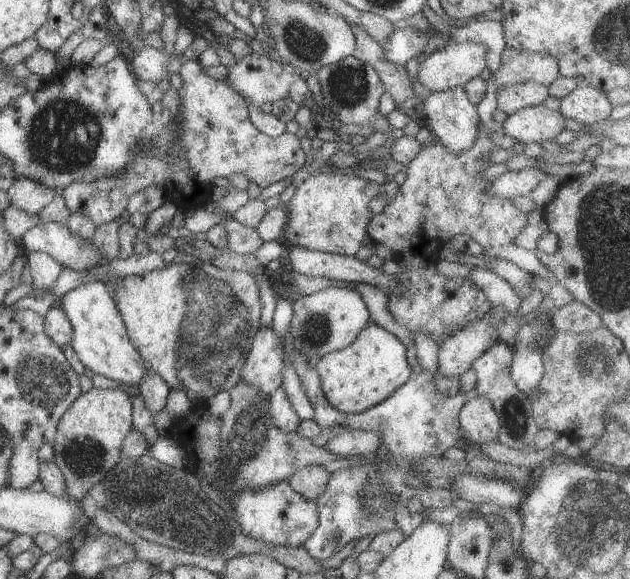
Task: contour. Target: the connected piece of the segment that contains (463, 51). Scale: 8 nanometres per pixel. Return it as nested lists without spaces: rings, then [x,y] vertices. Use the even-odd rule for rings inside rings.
[[[462,41],[443,46],[421,63],[418,80],[431,92],[464,86],[487,68],[485,44]]]

